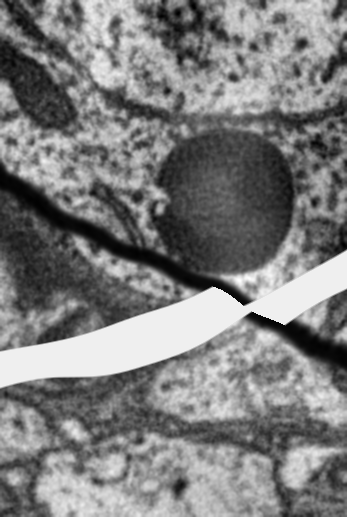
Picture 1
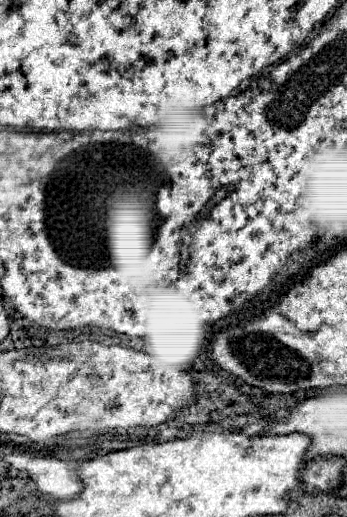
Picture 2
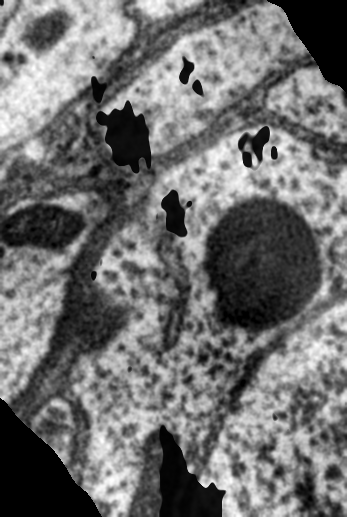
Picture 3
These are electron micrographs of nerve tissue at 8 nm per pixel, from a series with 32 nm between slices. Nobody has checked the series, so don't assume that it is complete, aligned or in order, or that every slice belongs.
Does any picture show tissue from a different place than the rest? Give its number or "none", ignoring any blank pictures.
none

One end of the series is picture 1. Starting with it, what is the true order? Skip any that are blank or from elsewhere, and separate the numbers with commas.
1, 2, 3

